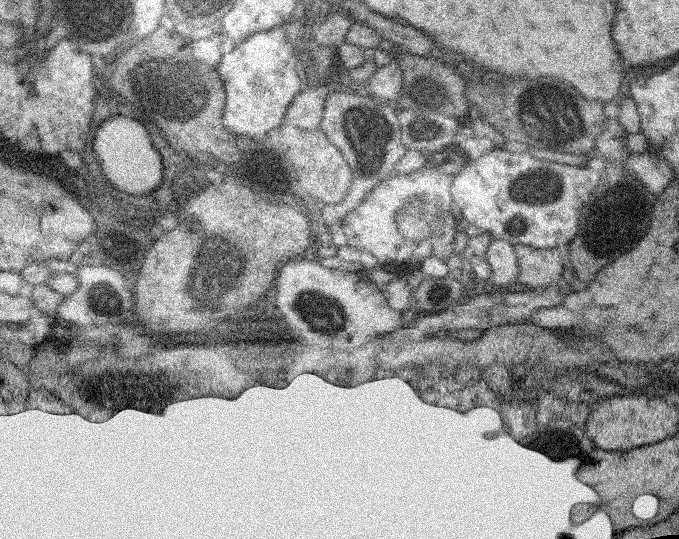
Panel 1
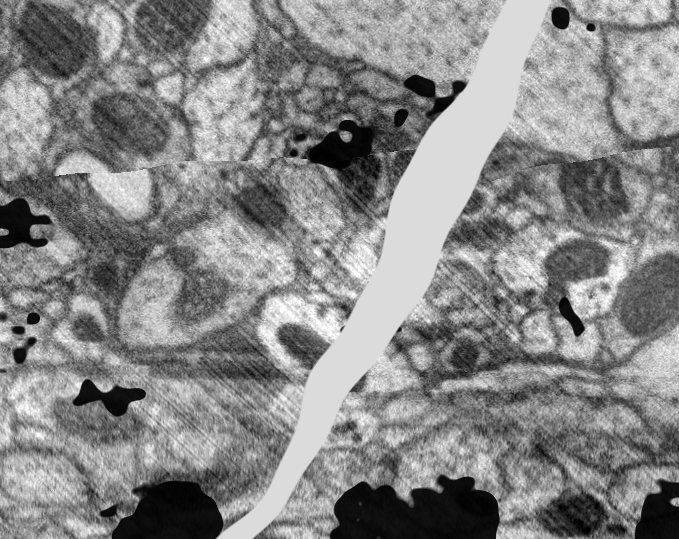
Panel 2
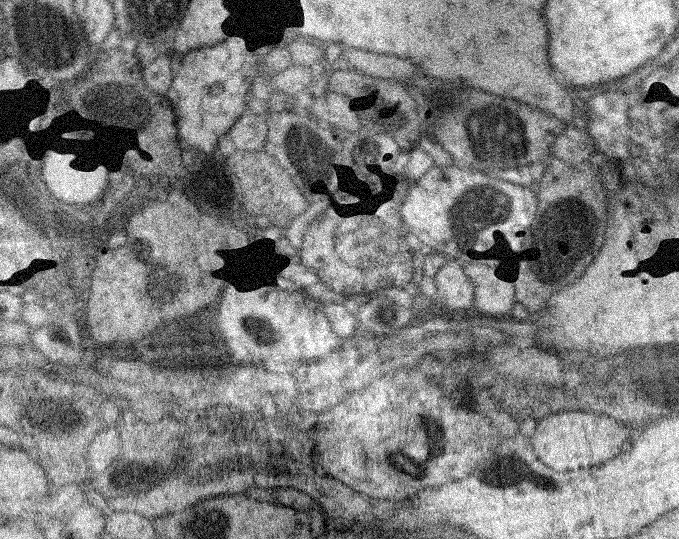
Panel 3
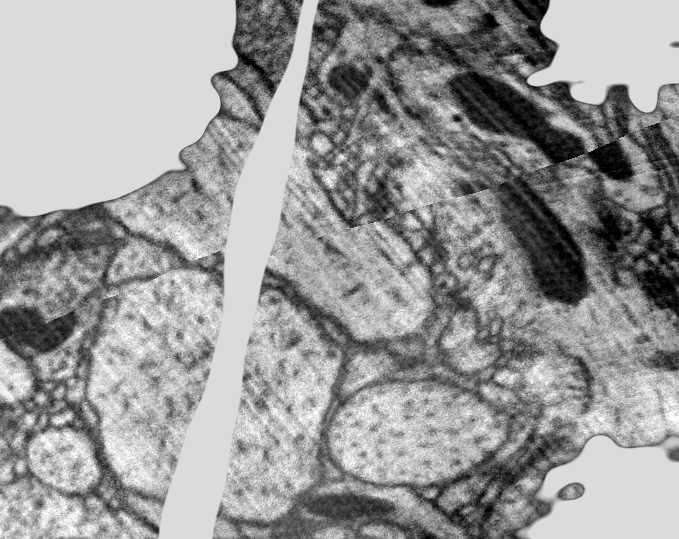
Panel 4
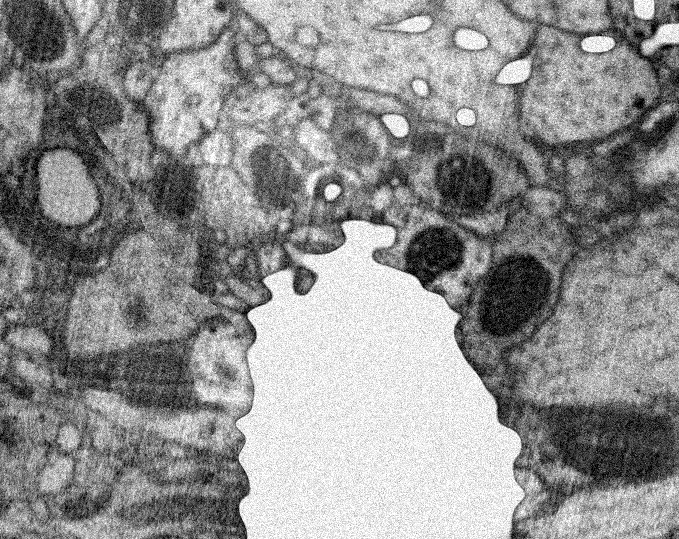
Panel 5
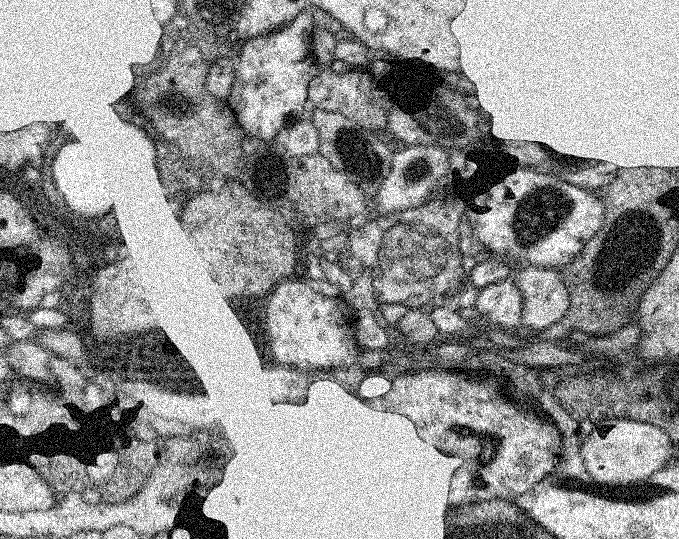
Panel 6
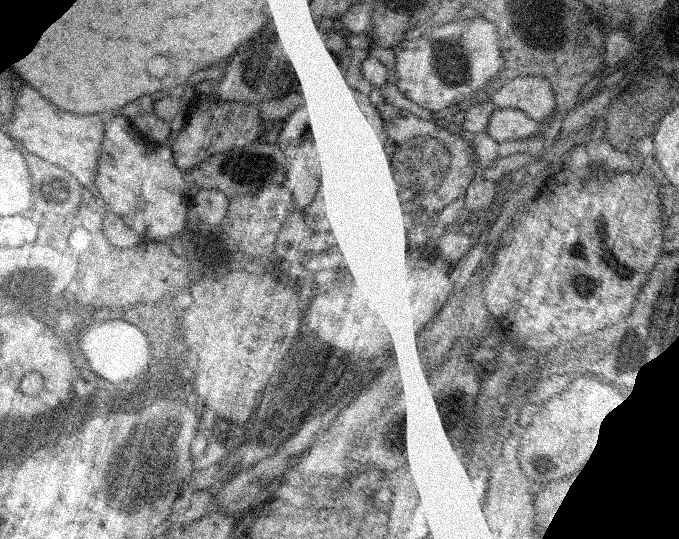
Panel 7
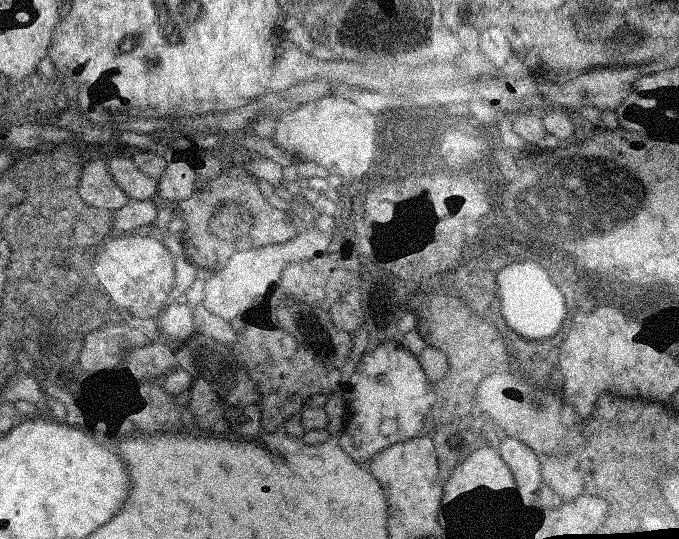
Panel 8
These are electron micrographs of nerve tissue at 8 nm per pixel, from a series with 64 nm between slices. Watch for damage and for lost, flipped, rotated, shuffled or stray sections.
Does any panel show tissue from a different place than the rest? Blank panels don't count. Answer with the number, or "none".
4

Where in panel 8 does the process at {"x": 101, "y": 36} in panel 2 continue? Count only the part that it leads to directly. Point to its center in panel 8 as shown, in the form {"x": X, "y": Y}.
{"x": 525, "y": 466}

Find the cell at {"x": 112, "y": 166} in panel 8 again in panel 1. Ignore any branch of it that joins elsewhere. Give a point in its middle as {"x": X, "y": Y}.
{"x": 502, "y": 256}

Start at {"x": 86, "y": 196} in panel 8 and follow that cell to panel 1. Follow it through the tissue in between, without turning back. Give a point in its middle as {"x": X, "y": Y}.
{"x": 537, "y": 267}

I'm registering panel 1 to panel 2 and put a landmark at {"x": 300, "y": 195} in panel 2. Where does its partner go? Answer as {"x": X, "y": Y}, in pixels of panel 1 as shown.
{"x": 304, "y": 156}

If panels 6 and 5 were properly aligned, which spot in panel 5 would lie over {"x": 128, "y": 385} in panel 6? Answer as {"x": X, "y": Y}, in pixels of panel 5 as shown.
{"x": 97, "y": 393}

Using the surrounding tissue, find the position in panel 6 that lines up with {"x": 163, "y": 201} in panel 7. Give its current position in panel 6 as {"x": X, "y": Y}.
{"x": 276, "y": 99}

